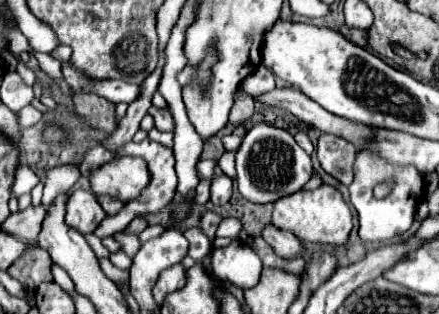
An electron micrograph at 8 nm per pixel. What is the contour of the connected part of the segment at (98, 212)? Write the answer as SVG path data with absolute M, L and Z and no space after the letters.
M76 189L66 201L66 223L80 233L92 233L106 217L96 195L84 189Z

